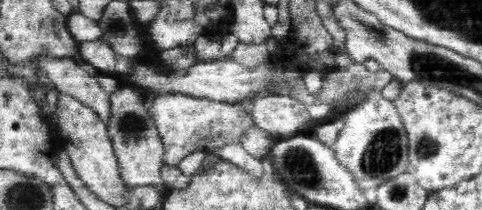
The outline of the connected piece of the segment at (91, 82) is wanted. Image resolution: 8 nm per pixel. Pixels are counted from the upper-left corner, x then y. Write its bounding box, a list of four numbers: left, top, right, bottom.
[30,58,108,123]

